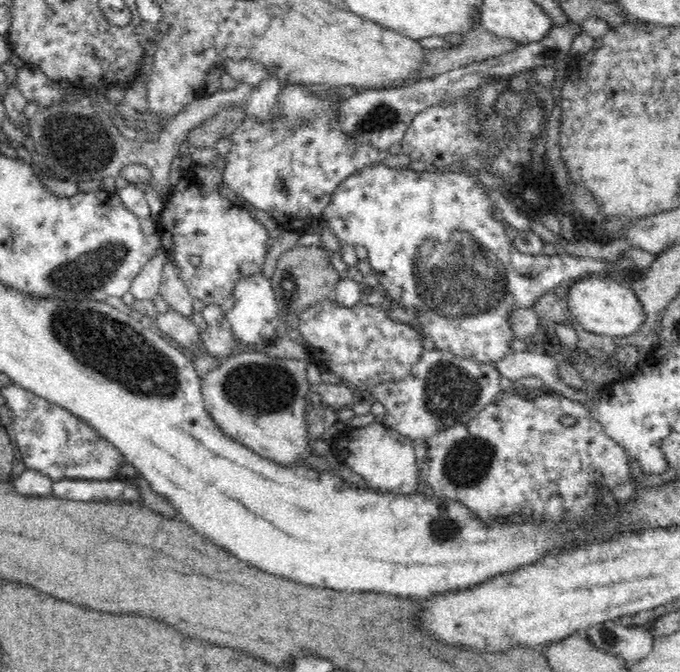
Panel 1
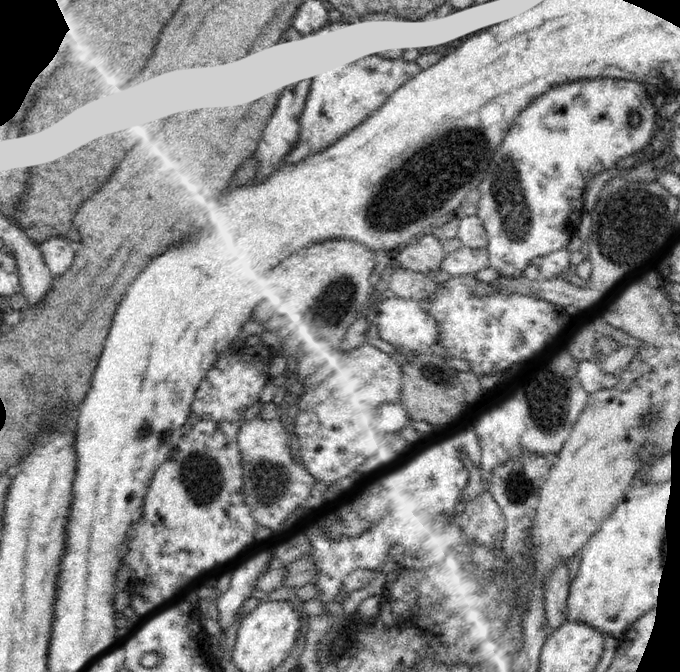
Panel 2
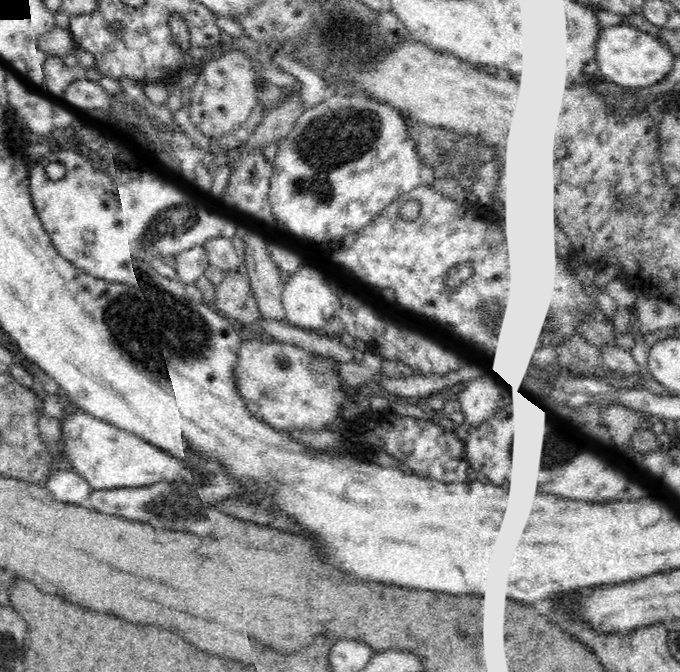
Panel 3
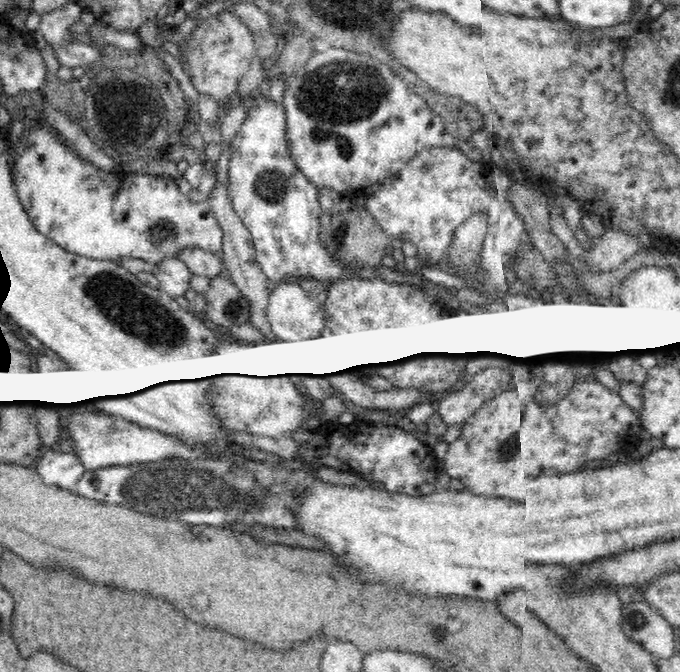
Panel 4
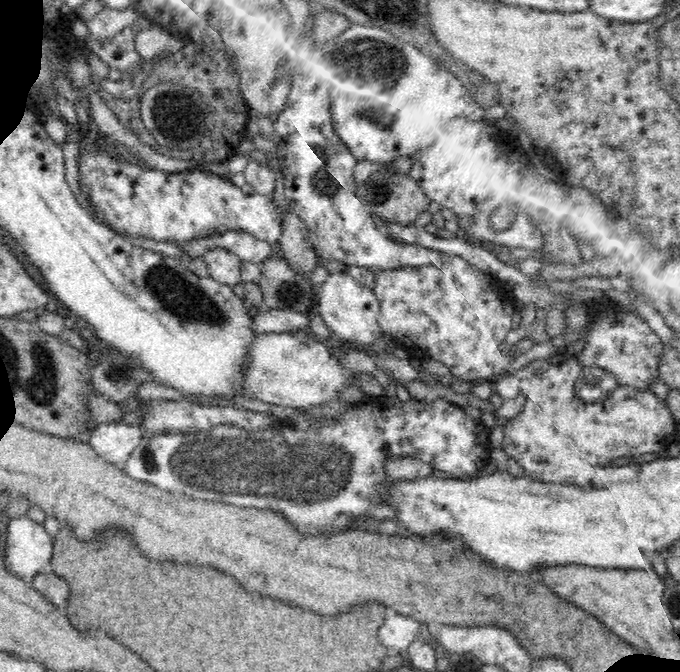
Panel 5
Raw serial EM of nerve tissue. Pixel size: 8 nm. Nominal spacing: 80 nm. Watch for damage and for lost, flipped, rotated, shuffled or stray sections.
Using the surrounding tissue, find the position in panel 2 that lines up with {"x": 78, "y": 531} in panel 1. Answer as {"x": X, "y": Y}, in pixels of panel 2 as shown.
{"x": 244, "y": 37}

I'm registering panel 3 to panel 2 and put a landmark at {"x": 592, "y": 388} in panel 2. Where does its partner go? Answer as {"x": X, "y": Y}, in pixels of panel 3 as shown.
{"x": 322, "y": 98}

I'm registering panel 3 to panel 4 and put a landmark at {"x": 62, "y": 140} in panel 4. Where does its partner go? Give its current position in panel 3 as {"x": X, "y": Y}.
{"x": 91, "y": 166}

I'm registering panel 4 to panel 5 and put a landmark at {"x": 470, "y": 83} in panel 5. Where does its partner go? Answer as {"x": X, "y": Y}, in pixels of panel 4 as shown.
{"x": 448, "y": 112}

